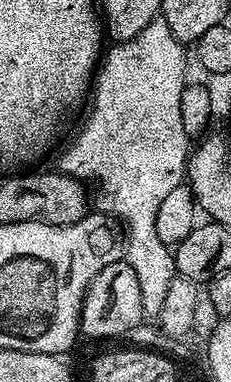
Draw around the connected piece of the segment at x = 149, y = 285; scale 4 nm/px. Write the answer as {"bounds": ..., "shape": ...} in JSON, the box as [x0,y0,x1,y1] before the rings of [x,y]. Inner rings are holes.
{"bounds":[56,17,191,317],"shape":[[[160,17],[153,19],[143,33],[133,39],[118,42],[113,51],[113,59],[102,58],[91,84],[93,108],[85,115],[77,136],[66,145],[58,157],[56,166],[60,174],[80,179],[86,185],[97,183],[95,207],[102,215],[108,215],[123,228],[123,259],[135,269],[139,280],[139,293],[143,296],[143,313],[146,317],[160,316],[177,266],[173,263],[170,244],[159,241],[155,229],[155,213],[171,189],[186,182],[191,139],[184,132],[180,102],[187,84],[185,78],[186,44],[181,43],[171,33],[171,25]]]}

